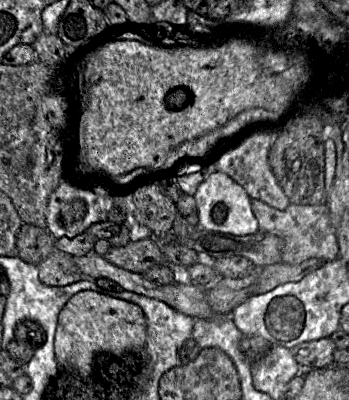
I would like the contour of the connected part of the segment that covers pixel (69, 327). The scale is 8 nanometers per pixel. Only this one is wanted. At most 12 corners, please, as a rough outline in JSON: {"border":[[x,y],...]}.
{"border":[[80,291],[58,315],[57,367],[143,352],[138,305]]}

